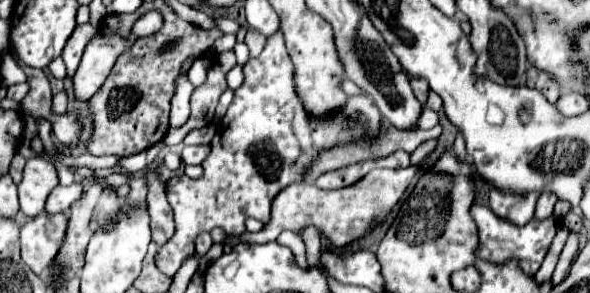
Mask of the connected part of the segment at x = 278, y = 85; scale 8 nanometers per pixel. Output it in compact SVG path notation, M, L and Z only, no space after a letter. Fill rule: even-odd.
M276 33L266 41L260 57L244 65L244 83L234 91L234 101L214 135L212 151L204 161L204 175L196 181L185 179L185 174L168 179L166 197L174 209L176 235L160 249L158 269L174 277L182 263L196 255L194 241L204 231L222 227L228 235L240 235L248 217L268 223L272 199L284 187L300 183L320 153L356 143L358 133L364 139L376 139L378 117L382 117L378 107L366 95L348 97L344 107L326 117L308 115L296 93L294 67L282 33Z

